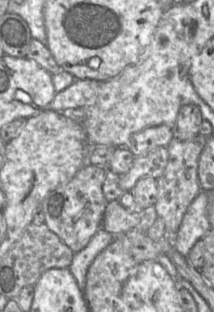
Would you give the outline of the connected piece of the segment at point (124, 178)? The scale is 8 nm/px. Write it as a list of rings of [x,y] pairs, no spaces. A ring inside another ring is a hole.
[[[164,146],[152,149],[145,156],[135,157],[130,170],[125,174],[119,175],[121,188],[124,191],[131,191],[137,181],[145,176],[157,179],[164,172],[168,157],[168,149]]]

